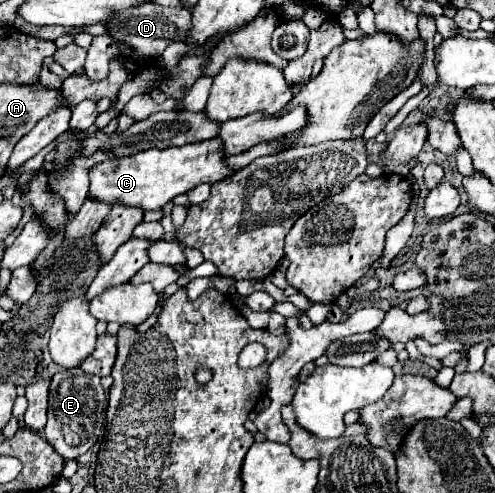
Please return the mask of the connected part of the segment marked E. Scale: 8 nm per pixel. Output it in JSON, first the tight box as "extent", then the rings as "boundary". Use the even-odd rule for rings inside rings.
{"extent":[44,368,106,458],"boundary":[[[82,368],[60,370],[50,382],[50,408],[48,424],[44,428],[44,438],[54,446],[62,458],[78,458],[90,450],[100,436],[104,436],[106,426],[106,392],[100,386],[100,378],[86,374]]]}

